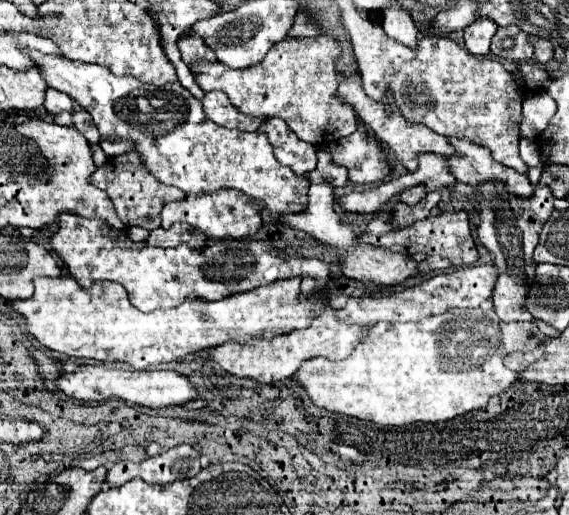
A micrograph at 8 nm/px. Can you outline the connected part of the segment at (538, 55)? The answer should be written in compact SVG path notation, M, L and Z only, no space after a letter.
M531 36L529 40L534 46L533 58L535 58L537 62L545 64L545 62L549 62L549 60L553 58L553 46L551 46L551 42L541 40L541 38L536 36Z

